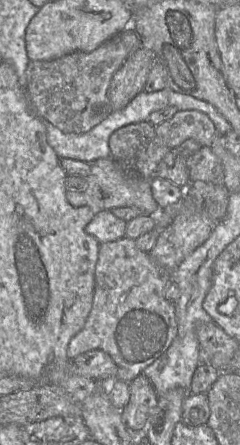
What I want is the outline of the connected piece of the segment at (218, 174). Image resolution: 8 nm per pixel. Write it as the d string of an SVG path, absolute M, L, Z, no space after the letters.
M201 147L186 162L190 182L205 181L224 184L223 165L209 147Z

